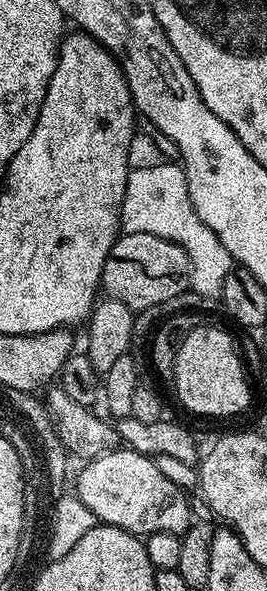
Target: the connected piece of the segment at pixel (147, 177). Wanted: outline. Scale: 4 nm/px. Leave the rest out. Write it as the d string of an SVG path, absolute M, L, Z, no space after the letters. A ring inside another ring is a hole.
M167 161L155 169L133 169L127 177L127 189L121 206L121 231L124 234L151 233L175 241L187 253L191 268L191 287L201 295L220 296L227 273L234 270L232 256L207 229L191 205L184 167Z

